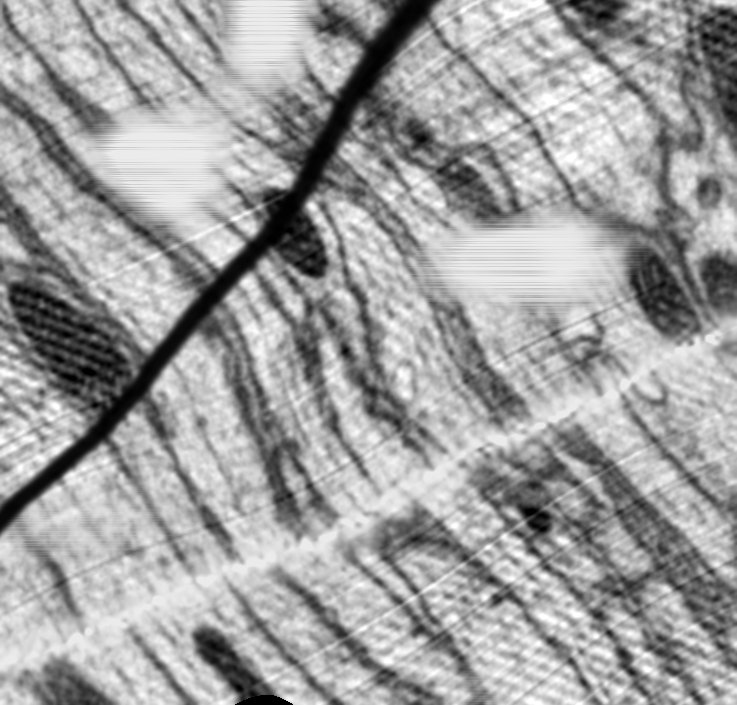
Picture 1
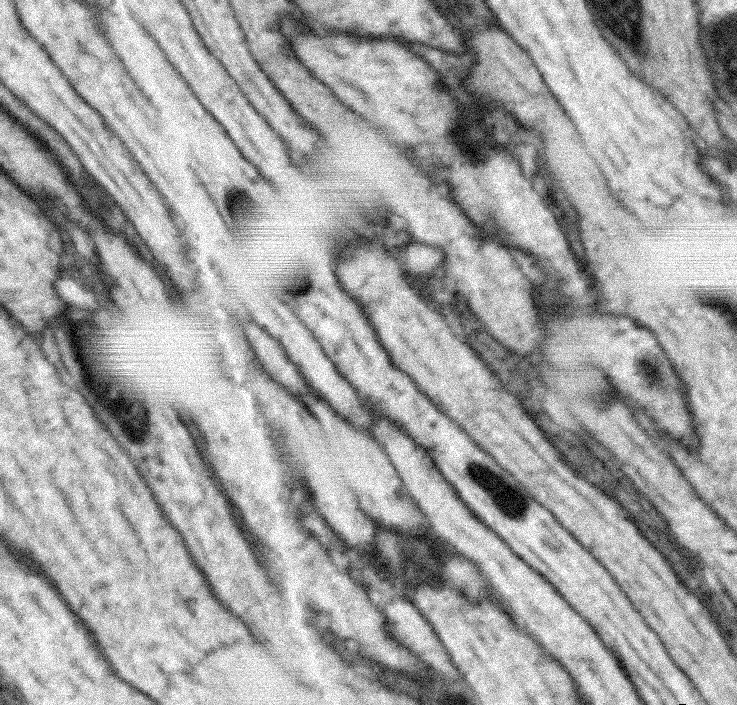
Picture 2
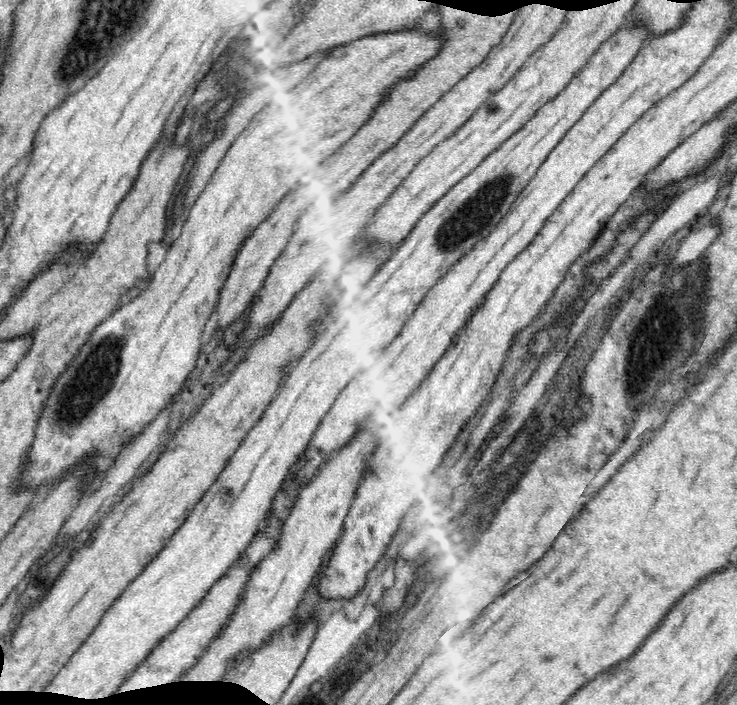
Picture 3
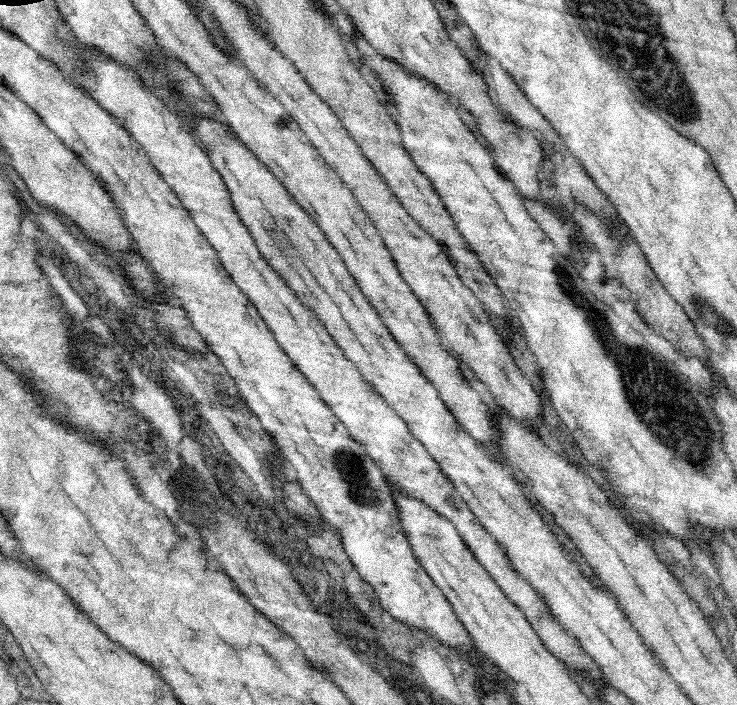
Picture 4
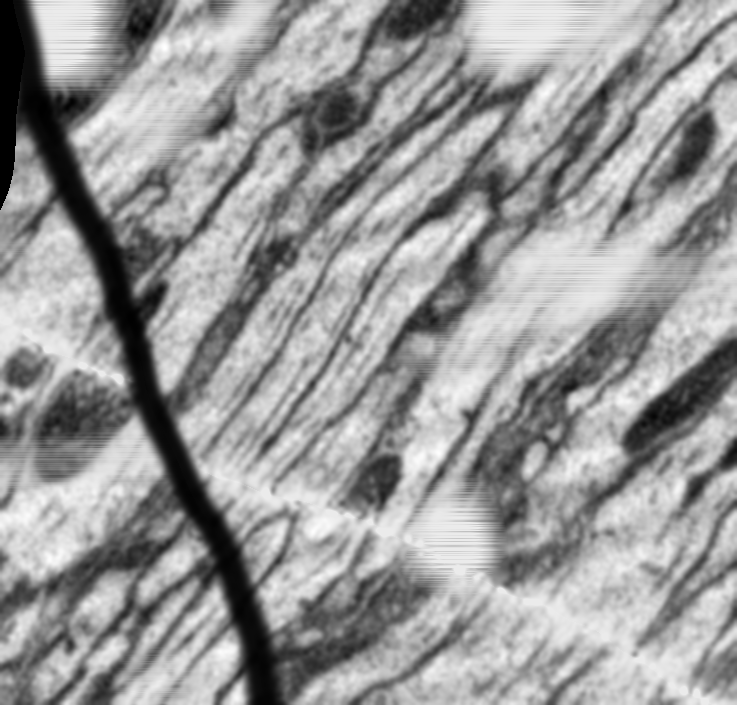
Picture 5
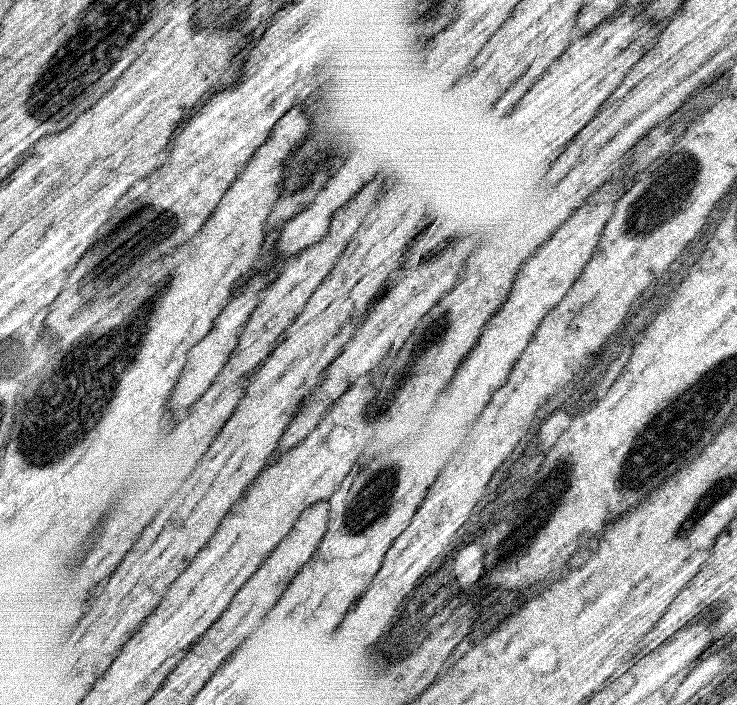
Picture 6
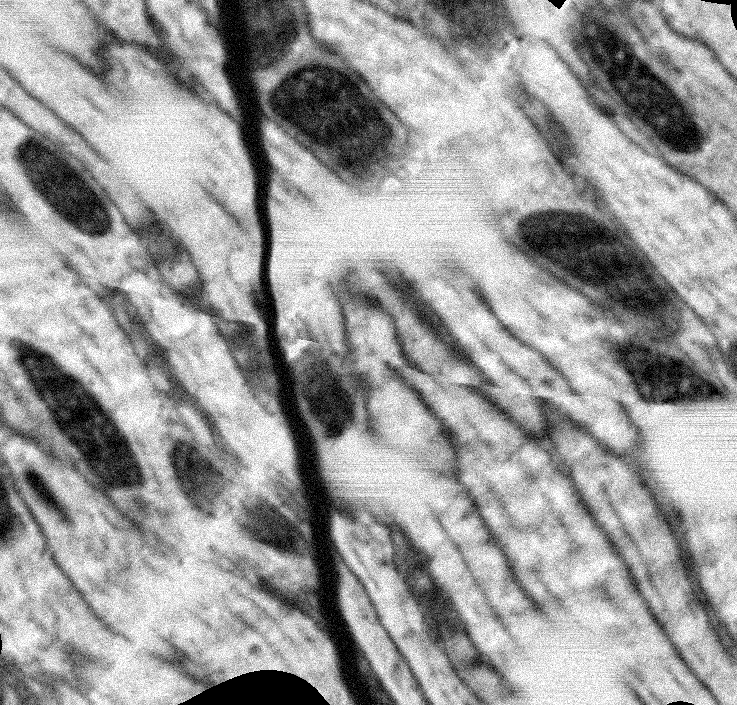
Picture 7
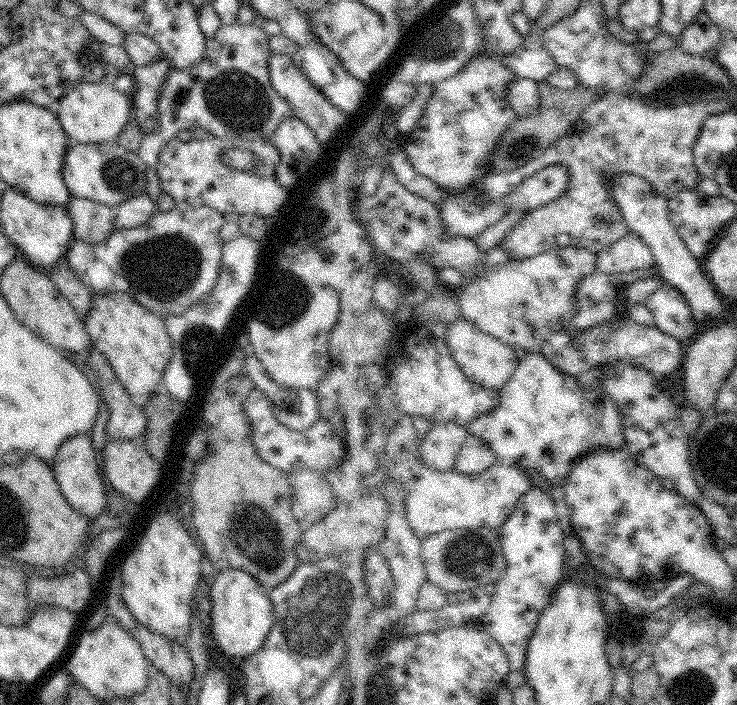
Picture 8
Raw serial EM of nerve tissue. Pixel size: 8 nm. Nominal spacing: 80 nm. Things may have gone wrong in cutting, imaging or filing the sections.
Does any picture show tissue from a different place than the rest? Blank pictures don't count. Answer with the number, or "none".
8

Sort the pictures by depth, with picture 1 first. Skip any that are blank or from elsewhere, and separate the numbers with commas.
1, 2, 3, 4, 5, 6, 7

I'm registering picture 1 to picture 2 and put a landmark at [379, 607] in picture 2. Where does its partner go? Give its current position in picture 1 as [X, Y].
[393, 610]

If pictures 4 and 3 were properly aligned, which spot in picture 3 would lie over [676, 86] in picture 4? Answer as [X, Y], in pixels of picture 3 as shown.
[64, 60]

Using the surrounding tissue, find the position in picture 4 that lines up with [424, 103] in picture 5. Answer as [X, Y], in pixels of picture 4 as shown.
[312, 84]

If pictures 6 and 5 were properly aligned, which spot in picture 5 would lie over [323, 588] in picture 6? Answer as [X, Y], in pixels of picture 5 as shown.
[293, 569]

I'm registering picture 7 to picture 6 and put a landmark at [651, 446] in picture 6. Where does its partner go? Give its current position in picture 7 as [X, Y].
[103, 429]

